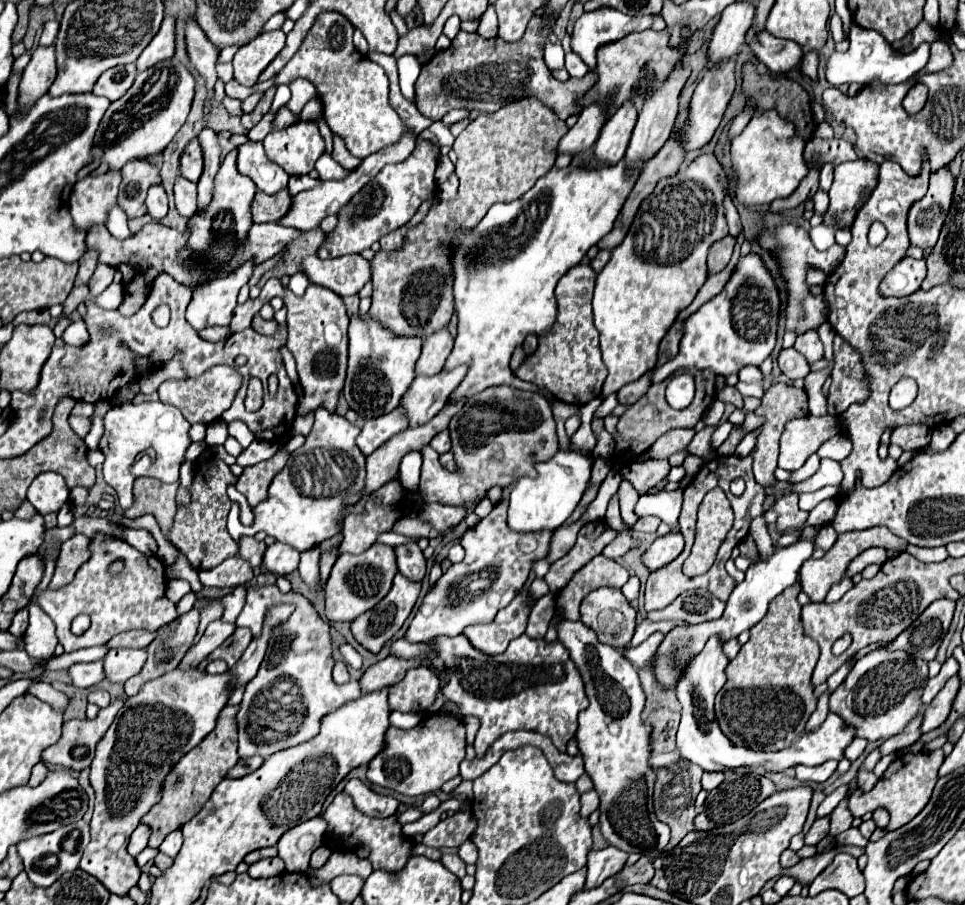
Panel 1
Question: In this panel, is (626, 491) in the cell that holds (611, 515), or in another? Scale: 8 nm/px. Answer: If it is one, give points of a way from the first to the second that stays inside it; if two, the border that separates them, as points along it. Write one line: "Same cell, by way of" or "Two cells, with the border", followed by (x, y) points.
Two cells, with the border (617, 493), (619, 496), (619, 507), (623, 523), (625, 523), (627, 527), (633, 529)

